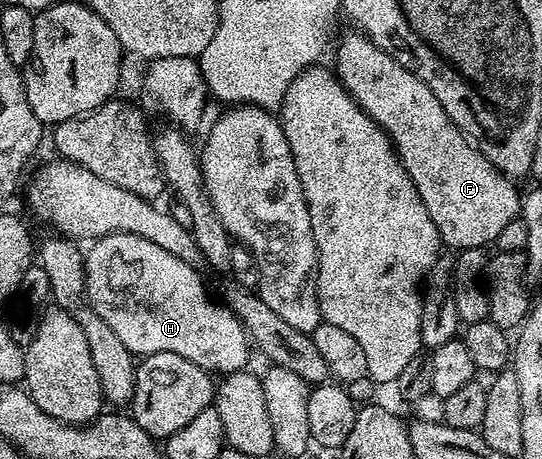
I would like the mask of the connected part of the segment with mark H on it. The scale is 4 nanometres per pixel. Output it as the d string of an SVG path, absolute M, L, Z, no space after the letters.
M109 233L98 238L95 245L85 253L85 272L87 275L87 302L113 327L113 332L120 337L121 343L140 354L169 351L197 363L197 367L207 370L212 375L237 373L248 368L247 347L249 338L244 322L218 300L211 301L207 289L203 286L200 270L181 263L177 255L169 255L162 247L157 247L149 239L132 233Z

